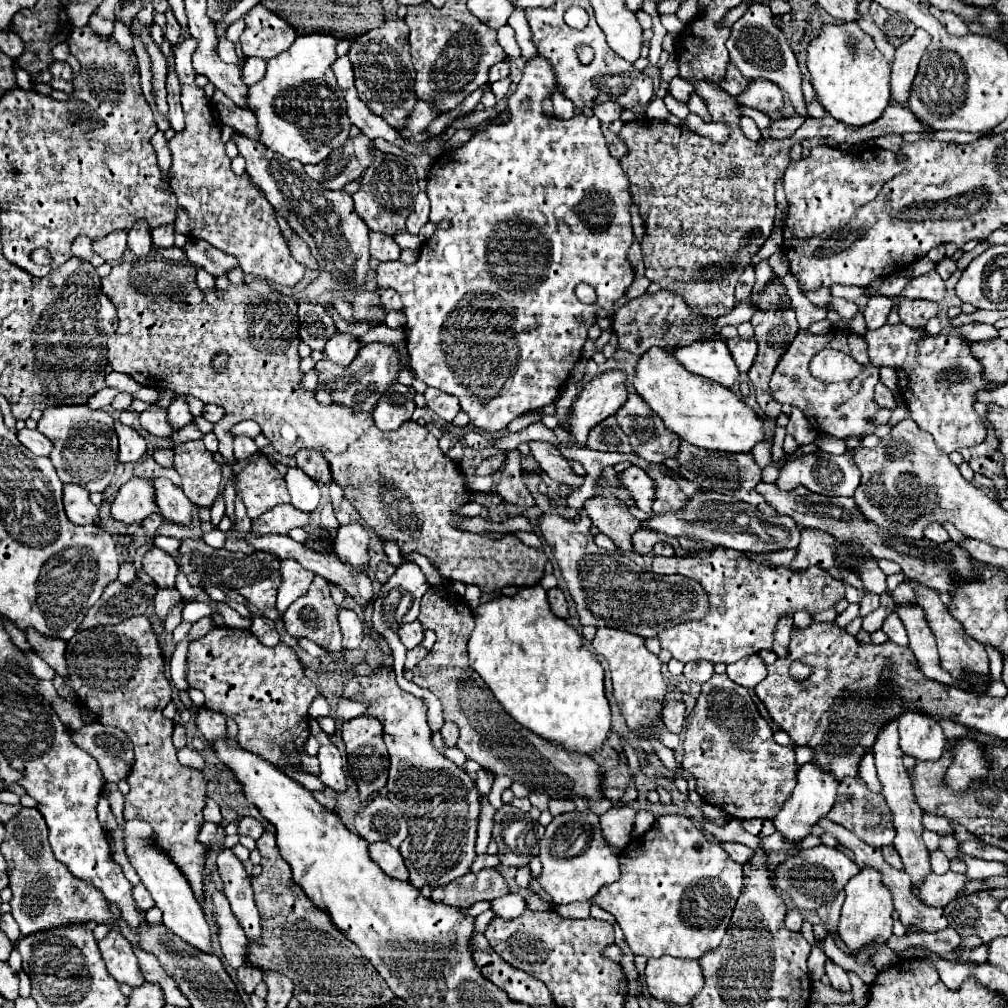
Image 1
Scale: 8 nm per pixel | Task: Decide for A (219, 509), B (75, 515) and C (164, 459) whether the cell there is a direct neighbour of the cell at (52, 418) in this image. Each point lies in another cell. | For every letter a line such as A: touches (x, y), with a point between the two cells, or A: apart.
A: apart
B: touches (78, 485)
C: apart

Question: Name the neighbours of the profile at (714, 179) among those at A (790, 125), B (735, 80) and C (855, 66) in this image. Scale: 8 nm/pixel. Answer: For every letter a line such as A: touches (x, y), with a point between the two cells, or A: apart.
A: touches (793, 133)
B: touches (726, 92)
C: touches (858, 126)

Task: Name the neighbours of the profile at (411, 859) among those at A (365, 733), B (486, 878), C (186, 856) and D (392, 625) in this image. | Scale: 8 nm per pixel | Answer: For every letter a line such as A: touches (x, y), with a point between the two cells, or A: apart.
A: touches (384, 743)
B: touches (451, 880)
C: apart
D: touches (396, 677)

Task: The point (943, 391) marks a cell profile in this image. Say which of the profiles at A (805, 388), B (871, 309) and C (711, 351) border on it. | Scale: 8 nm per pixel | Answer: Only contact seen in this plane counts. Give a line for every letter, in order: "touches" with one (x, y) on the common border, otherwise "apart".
A: touches (868, 354)
B: touches (877, 328)
C: apart

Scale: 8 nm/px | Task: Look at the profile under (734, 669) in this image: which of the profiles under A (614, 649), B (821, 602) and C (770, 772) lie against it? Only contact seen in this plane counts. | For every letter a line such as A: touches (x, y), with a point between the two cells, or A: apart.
A: apart
B: touches (742, 658)
C: touches (735, 682)

